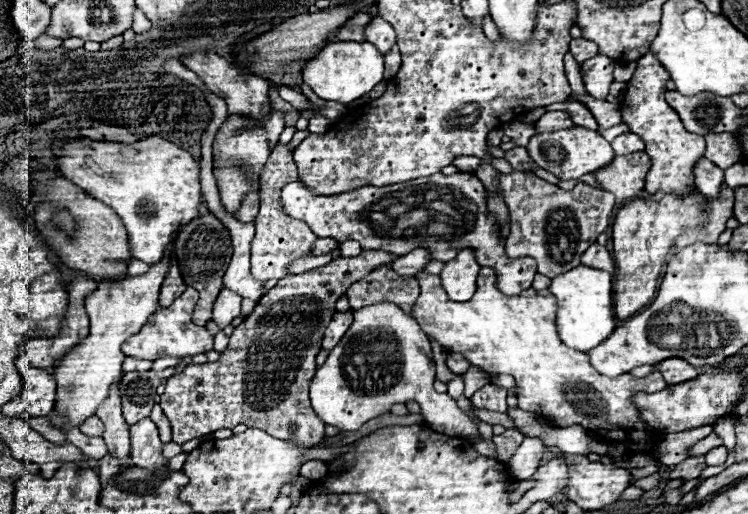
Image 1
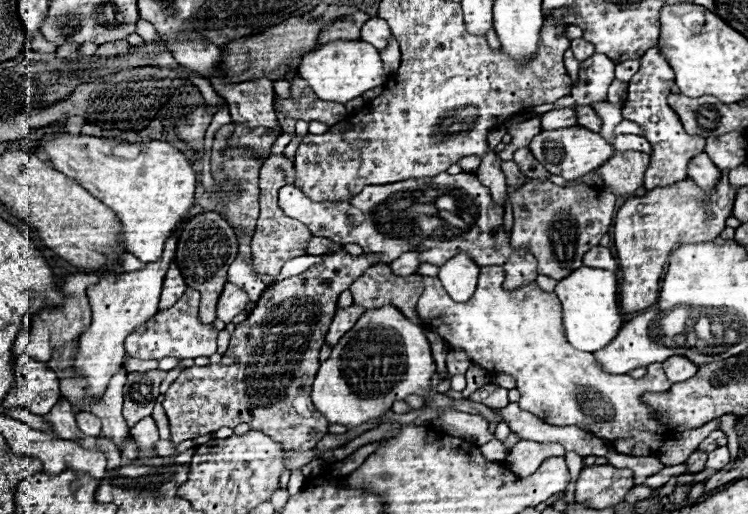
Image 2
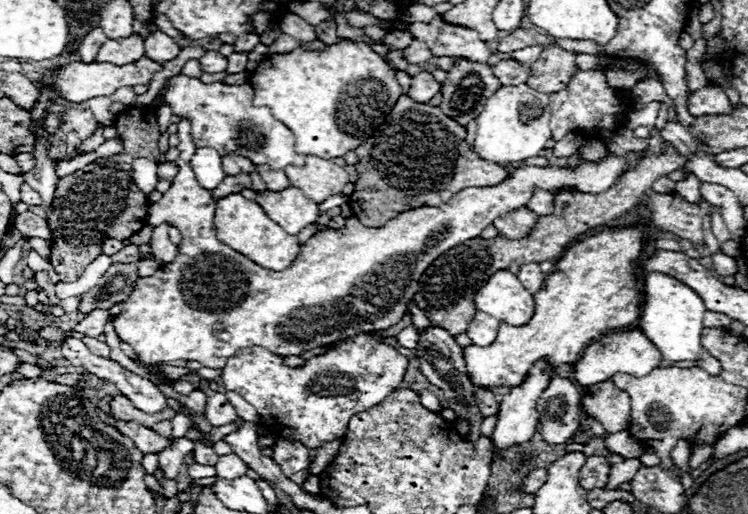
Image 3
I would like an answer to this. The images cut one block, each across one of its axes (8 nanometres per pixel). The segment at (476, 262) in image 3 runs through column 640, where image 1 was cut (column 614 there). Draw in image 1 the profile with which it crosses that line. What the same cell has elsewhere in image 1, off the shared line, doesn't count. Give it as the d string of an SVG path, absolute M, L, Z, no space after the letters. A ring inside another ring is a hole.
M632 152L626 156L616 156L610 166L596 172L596 178L604 190L616 196L616 202L626 202L636 198L644 188L648 168L650 160L646 152Z

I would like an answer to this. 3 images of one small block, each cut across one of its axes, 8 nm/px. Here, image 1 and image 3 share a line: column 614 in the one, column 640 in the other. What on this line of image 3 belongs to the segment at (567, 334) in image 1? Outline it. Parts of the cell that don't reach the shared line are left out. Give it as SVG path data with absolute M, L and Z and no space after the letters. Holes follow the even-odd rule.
M660 272L644 276L644 294L646 298L644 298L642 316L638 320L638 328L650 338L650 342L662 352L662 356L672 362L692 360L696 362L698 368L704 368L710 376L718 376L722 372L720 360L714 358L700 342L704 330L702 322L706 314L704 300L686 284Z

